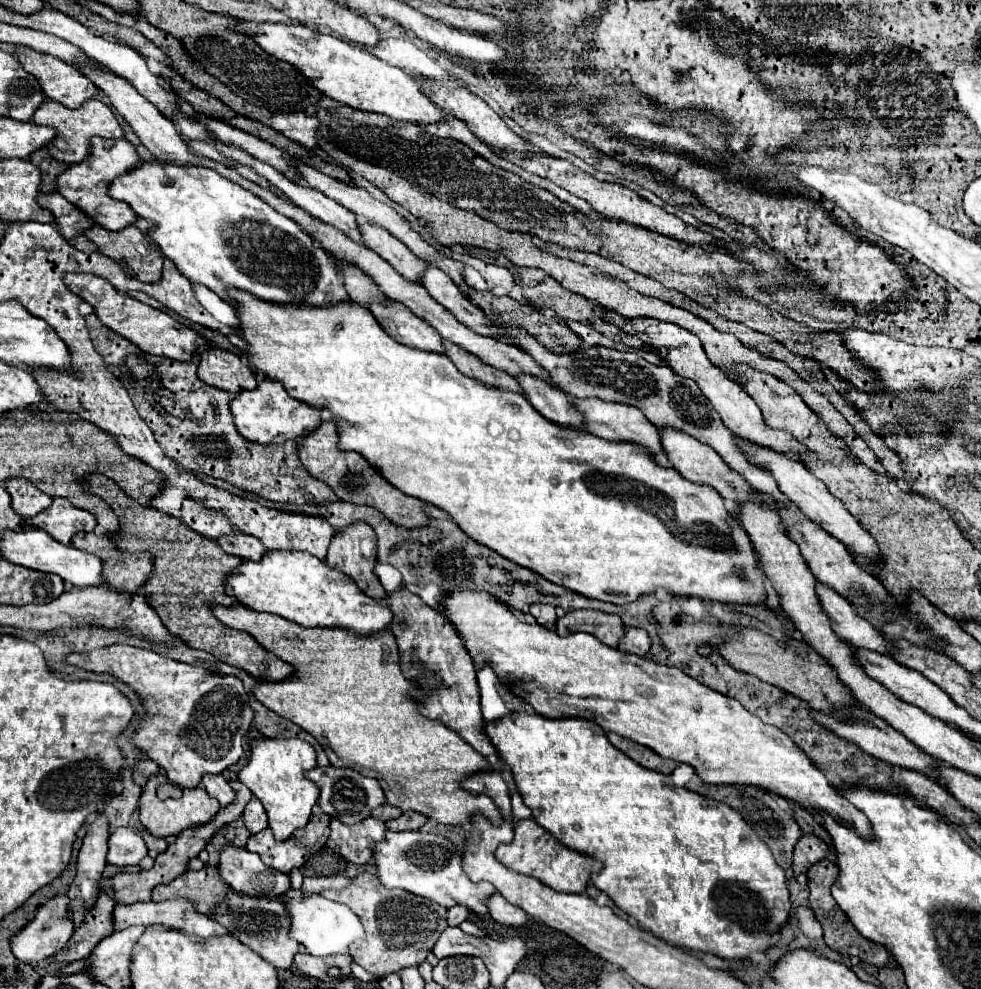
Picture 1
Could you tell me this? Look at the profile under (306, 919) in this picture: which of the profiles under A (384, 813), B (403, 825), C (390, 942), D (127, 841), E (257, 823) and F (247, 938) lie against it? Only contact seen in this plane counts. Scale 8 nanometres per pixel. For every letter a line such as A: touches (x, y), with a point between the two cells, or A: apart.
A: apart
B: apart
C: touches (351, 912)
D: apart
E: apart
F: touches (290, 922)

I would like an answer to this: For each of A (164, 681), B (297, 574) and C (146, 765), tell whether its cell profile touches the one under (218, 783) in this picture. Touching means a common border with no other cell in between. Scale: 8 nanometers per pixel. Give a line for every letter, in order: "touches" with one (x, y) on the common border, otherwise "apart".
A: touches (210, 773)
B: apart
C: apart

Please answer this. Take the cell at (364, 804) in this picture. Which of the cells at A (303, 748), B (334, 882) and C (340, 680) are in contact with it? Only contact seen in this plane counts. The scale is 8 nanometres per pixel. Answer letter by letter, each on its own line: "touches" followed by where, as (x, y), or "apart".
A: touches (313, 782)
B: apart
C: touches (365, 776)

